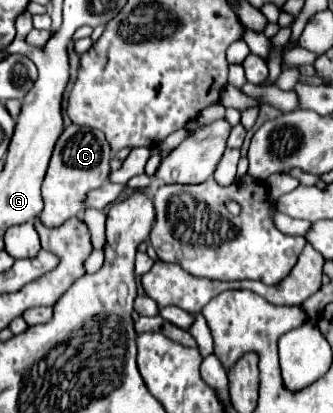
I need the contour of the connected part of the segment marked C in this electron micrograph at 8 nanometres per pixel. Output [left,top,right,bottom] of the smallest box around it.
[40,124,112,226]

